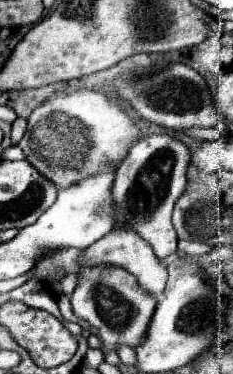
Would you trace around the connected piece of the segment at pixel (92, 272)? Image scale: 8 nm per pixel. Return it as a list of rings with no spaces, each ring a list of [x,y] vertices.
[[[79,266],[75,268],[75,272],[79,272],[81,278],[71,300],[73,312],[99,330],[97,338],[101,340],[103,350],[117,352],[119,346],[141,346],[141,342],[145,342],[145,330],[149,328],[157,300],[149,298],[149,294],[145,294],[145,290],[137,286],[137,278],[133,278],[133,274],[129,274],[125,268]]]

